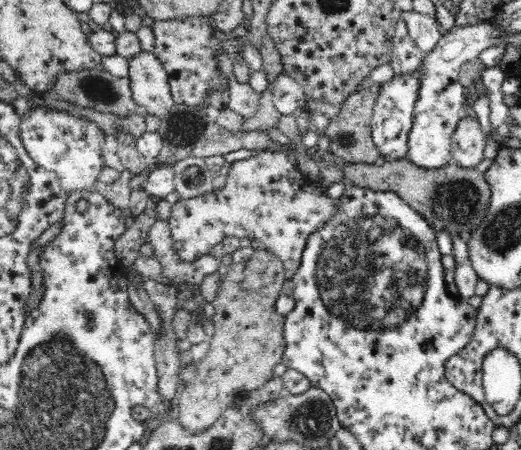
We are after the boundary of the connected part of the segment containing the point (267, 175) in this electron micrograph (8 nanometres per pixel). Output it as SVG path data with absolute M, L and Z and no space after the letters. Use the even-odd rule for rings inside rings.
M264 148L229 165L222 188L190 199L180 197L174 204L160 200L155 210L157 218L169 222L172 250L182 261L198 262L224 238L258 238L262 248L280 259L287 279L291 279L300 267L308 236L332 218L336 202L318 192L312 180L300 172L296 162L288 160L283 150Z

